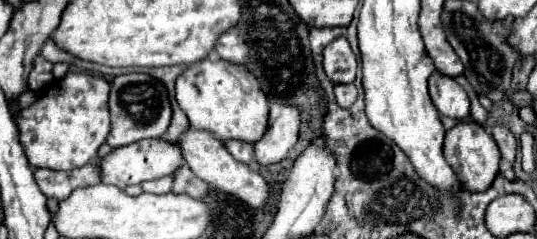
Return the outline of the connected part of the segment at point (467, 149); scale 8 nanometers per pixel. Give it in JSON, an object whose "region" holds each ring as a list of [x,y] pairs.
{"region":[[[460,121],[456,127],[446,131],[444,137],[444,159],[456,173],[462,189],[466,191],[486,191],[498,175],[500,151],[492,135],[474,121]]]}

